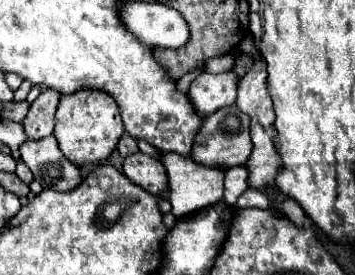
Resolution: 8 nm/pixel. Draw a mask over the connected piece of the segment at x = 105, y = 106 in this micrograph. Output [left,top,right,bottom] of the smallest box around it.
[54,91,124,167]

